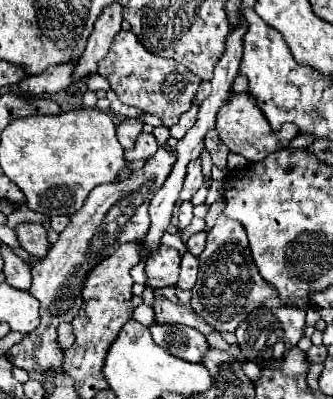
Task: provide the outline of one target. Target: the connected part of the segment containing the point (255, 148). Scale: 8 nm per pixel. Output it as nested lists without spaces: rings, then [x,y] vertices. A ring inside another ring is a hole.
[[[233,91],[229,95],[229,101],[223,103],[217,113],[215,129],[219,133],[219,139],[227,145],[229,153],[243,155],[251,163],[257,163],[257,161],[265,159],[269,153],[287,147],[289,141],[297,135],[297,129],[291,123],[287,123],[279,133],[273,133],[265,115],[257,107],[257,101],[253,99],[253,95],[251,93],[233,93]]]

